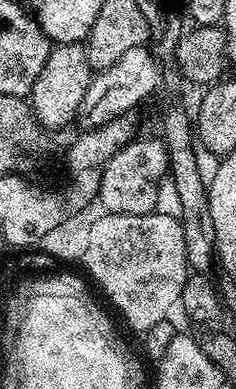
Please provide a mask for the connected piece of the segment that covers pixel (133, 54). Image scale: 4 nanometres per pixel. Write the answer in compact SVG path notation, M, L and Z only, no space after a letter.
M148 45L136 46L129 49L124 56L119 56L119 60L115 60L115 64L111 64L111 68L106 70L96 71L93 75L93 83L87 88L87 96L83 96L83 104L81 105L81 113L79 122L82 122L82 127L92 128L102 126L111 120L128 115L129 110L133 110L153 89L157 90L161 85L161 66L158 65L150 51Z

